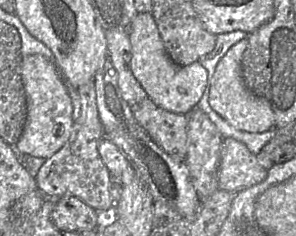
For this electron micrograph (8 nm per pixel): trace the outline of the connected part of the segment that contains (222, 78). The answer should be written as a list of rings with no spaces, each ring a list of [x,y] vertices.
[[[245,38],[232,46],[220,59],[209,82],[208,102],[214,111],[235,128],[261,133],[273,128],[275,116],[269,102],[251,93],[244,84],[241,60],[247,46],[248,40]]]

